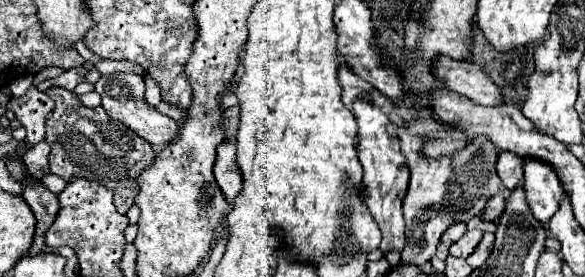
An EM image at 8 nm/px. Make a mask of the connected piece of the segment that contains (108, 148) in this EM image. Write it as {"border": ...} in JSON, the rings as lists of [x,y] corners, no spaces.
{"border":[[[50,87],[48,97],[56,101],[56,109],[46,121],[46,141],[50,143],[50,173],[64,177],[84,177],[102,183],[114,191],[114,205],[120,213],[126,213],[140,191],[138,177],[156,159],[154,149],[148,141],[138,137],[132,129],[108,117],[102,107],[88,109],[78,101],[78,95],[62,87]]]}

